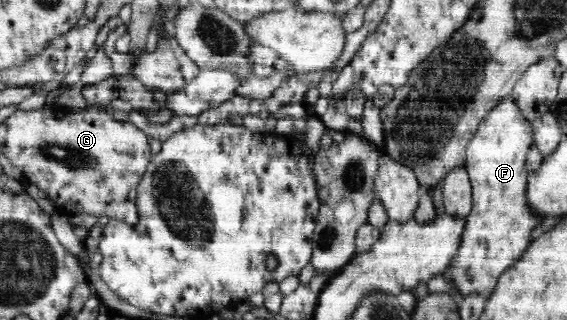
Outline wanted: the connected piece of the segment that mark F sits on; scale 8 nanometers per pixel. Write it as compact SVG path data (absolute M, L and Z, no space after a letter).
M510 95L500 99L478 123L478 130L466 146L466 163L463 165L472 185L473 198L464 243L452 269L427 282L430 293L445 291L453 296L458 291L463 298L480 293L486 301L502 273L517 263L518 257L532 243L531 232L541 225L539 218L531 214L525 199L529 173L525 161L533 143L531 122Z

